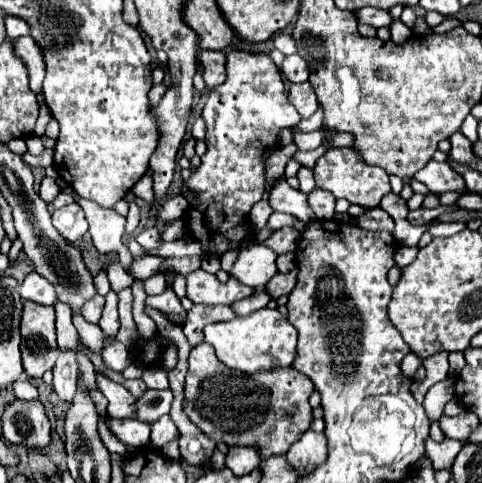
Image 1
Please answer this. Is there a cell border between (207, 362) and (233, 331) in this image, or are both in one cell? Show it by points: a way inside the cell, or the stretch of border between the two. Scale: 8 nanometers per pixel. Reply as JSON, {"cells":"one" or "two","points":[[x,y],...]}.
{"cells":"two","points":[[203,341],[209,344],[211,349],[214,349],[216,358],[225,367],[245,375],[251,376],[258,372],[274,370],[274,368],[292,367]]}

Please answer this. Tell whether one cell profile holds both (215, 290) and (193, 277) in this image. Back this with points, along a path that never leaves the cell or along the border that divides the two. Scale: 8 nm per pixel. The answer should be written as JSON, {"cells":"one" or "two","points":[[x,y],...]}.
{"cells":"one","points":[[195,290]]}

